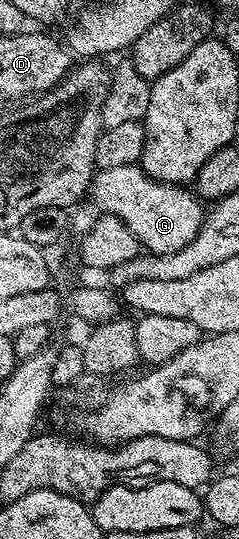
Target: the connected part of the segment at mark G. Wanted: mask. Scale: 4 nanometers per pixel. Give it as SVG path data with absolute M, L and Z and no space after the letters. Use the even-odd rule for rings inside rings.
M136 165L98 170L90 179L88 198L101 213L119 218L149 253L174 254L189 244L202 226L203 203L188 191L181 186L158 182L148 177L141 165Z

